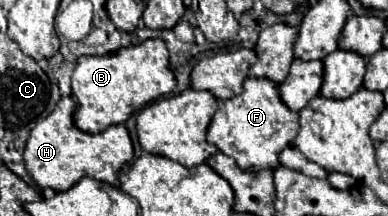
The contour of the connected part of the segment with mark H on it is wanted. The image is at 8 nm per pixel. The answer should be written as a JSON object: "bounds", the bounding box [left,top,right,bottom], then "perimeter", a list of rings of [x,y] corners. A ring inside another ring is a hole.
{"bounds":[24,97,134,191],"perimeter":[[[62,97],[54,111],[34,125],[24,147],[24,167],[30,179],[40,187],[50,187],[54,191],[66,191],[82,177],[92,177],[96,181],[118,187],[118,171],[124,163],[134,157],[132,141],[124,125],[112,125],[98,135],[84,133],[74,127],[74,101]]]}

